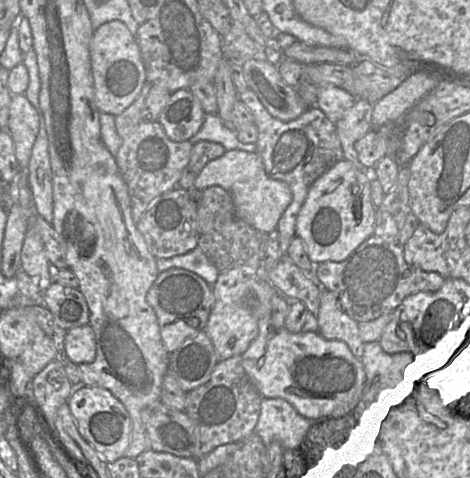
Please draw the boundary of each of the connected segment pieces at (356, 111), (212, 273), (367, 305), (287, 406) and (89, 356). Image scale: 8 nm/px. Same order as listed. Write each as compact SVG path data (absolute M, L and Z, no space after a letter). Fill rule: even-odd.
M356 99L356 103L335 122L344 160L353 164L359 171L368 171L359 161L356 144L371 130L373 105L366 100Z
M200 248L182 255L157 259L157 268L159 272L183 268L196 273L210 285L215 284L221 273Z
M372 236L360 245L343 262L324 262L317 266L316 276L327 291L334 293L344 312L360 327L368 323L370 327L385 327L400 316L400 307L410 296L418 293L436 293L445 286L445 279L436 273L423 273L410 264L409 254L404 250L390 246L376 236Z
M263 398L254 433L266 446L278 442L283 449L303 452L306 435L314 424L286 400Z
M91 325L68 330L65 348L69 358L77 365L93 362L96 357L96 340Z

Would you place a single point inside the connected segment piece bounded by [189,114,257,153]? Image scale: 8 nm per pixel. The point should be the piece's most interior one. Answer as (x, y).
(213, 129)

